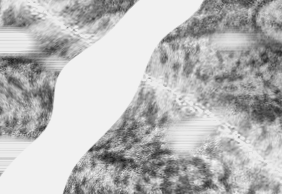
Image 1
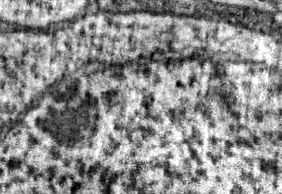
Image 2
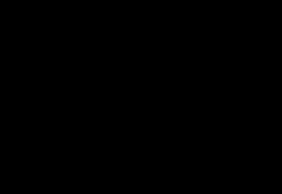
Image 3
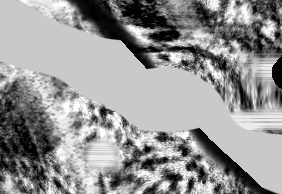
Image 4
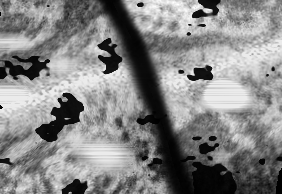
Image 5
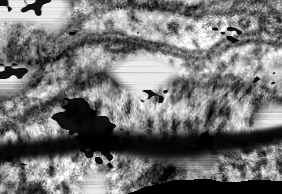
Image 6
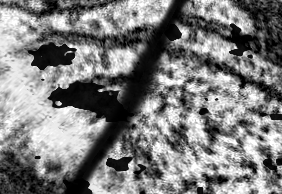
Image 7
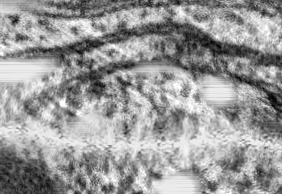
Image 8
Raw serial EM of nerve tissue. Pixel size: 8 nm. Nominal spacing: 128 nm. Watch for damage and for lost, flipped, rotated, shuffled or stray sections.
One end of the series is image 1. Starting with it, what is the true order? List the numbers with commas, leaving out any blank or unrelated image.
1, 2, 4, 5, 6, 7, 8

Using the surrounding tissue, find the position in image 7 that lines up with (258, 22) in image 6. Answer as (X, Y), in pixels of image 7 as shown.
(54, 18)

